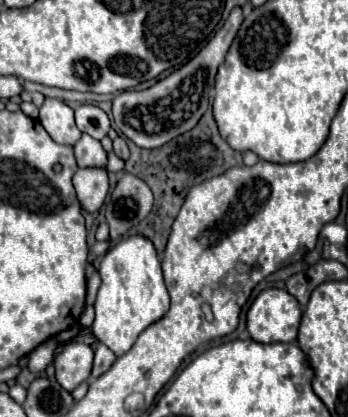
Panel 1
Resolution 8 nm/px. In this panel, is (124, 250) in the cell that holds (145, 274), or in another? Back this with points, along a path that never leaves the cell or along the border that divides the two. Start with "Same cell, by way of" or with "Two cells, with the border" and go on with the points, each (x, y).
Same cell, by way of (134, 264)

